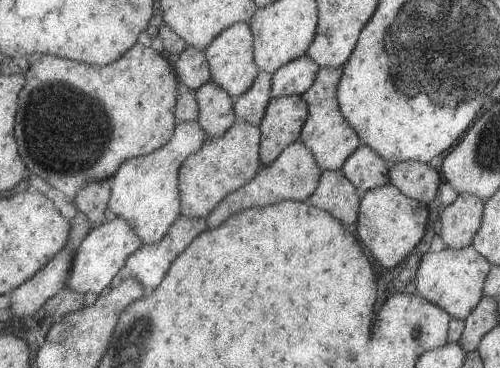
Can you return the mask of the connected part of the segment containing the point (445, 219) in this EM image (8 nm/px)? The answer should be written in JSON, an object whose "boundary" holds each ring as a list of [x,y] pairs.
{"boundary":[[[459,193],[455,200],[442,207],[438,220],[441,224],[439,236],[447,249],[462,249],[472,244],[479,228],[484,201],[477,195]]]}

